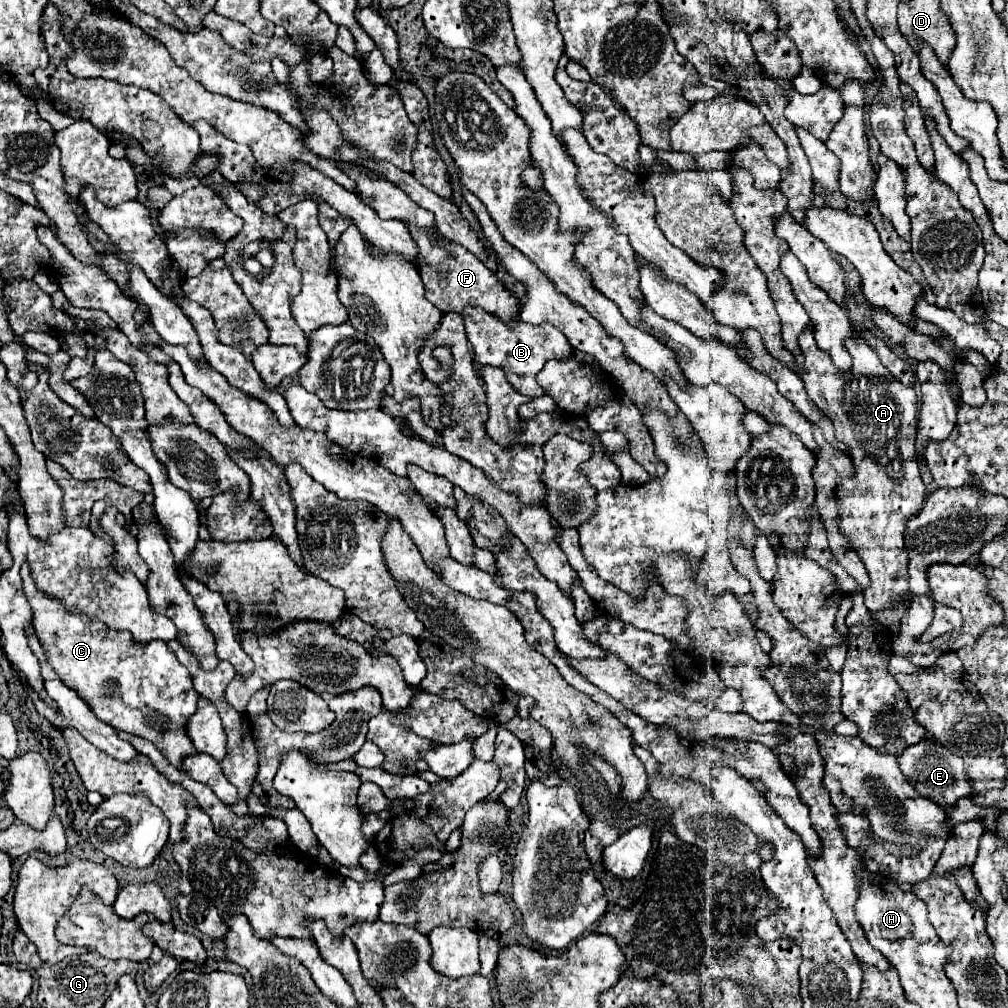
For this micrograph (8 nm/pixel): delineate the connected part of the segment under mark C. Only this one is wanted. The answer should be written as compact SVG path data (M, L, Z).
M26 562L22 564L20 576L22 576L22 590L32 606L32 614L34 614L32 622L36 634L44 646L48 662L58 672L62 682L68 688L76 690L102 722L110 724L116 730L130 732L134 736L150 740L154 746L160 748L160 752L170 760L170 764L180 768L182 758L196 752L194 746L190 744L190 738L186 736L186 720L188 716L192 716L192 712L196 712L196 702L200 696L198 692L194 692L190 684L190 674L186 672L186 668L182 668L182 664L178 664L178 660L174 660L174 654L166 648L166 642L162 640L146 642L146 644L134 642L128 630L114 630L96 618L70 612L58 598L46 596L42 590L36 588L36 582Z

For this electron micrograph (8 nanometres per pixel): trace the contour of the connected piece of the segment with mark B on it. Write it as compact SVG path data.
M478 306L464 308L460 312L460 316L464 318L466 334L472 344L474 362L480 366L502 368L506 374L506 380L520 394L524 394L528 398L544 396L542 388L536 384L536 374L544 368L544 364L552 358L560 360L560 358L568 358L572 354L572 348L570 348L566 336L562 336L562 332L556 332L556 328L552 324L532 326L526 322L518 322L518 324L514 324L514 330L510 330L506 324L502 324L502 320L498 320L496 316L490 316L484 308L478 308Z

